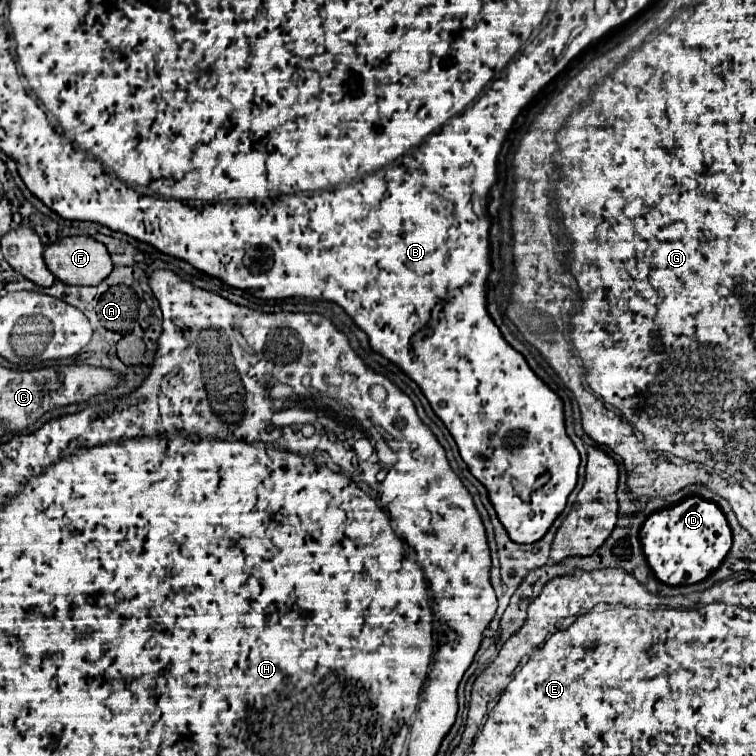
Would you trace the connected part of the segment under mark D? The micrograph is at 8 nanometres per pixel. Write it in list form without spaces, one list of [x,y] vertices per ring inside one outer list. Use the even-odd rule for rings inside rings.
[[[690,495],[672,507],[654,511],[642,525],[640,541],[646,561],[660,581],[668,585],[692,585],[718,569],[732,547],[732,533],[716,503]]]

